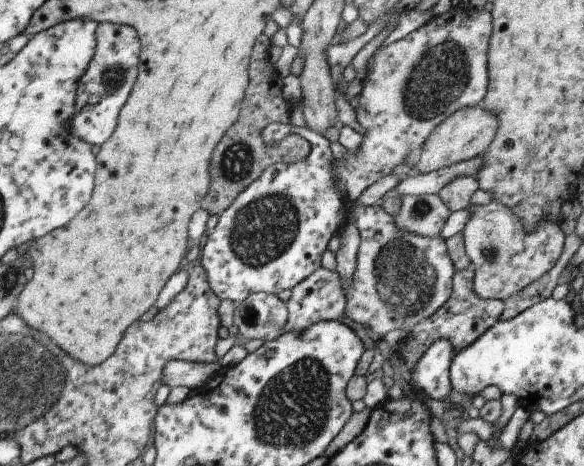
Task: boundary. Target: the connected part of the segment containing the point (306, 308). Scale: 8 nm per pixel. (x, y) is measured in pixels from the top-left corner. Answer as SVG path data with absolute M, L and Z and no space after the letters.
M321 266L290 289L290 298L285 302L286 323L284 323L282 334L292 333L292 331L300 333L300 331L306 331L308 327L318 323L318 321L328 322L342 318L344 301L344 292L338 273Z

